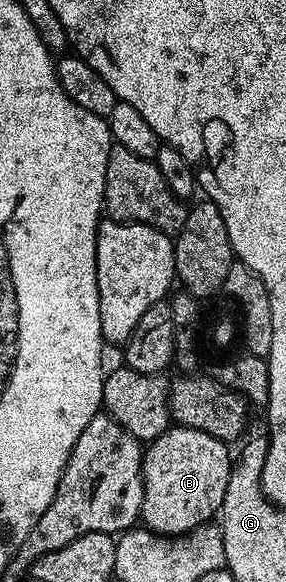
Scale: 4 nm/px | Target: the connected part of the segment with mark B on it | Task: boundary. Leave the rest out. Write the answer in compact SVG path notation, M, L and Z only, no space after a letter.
M171 426L163 435L149 440L142 457L141 522L158 537L173 537L209 524L222 510L224 493L232 466L232 451L227 444L200 429Z

